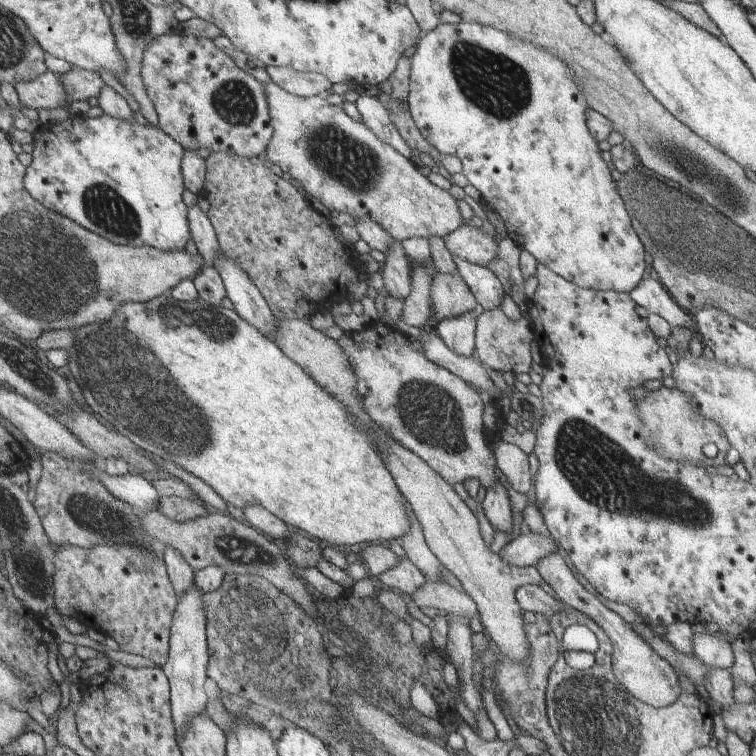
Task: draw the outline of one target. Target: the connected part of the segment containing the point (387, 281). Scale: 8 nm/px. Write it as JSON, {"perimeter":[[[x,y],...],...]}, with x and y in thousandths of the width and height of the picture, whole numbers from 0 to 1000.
{"perimeter":[[[526,317],[516,323],[503,361],[513,392],[534,397],[542,392],[546,385],[545,354],[532,321]]]}

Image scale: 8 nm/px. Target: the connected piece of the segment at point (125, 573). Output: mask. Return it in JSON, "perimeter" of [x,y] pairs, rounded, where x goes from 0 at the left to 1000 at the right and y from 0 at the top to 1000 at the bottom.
{"perimeter":[[[146,717],[144,720],[130,720],[130,722],[124,722],[124,725],[107,725],[98,722],[97,720],[85,718],[78,724],[74,724],[74,735],[71,737],[74,757],[71,762],[69,762],[70,782],[67,790],[71,791],[71,800],[81,812],[95,816],[114,827],[116,831],[130,833],[130,836],[151,844],[157,852],[159,860],[167,864],[200,870],[208,878],[216,880],[220,877],[222,866],[225,865],[225,832],[228,828],[228,820],[230,820],[230,808],[234,803],[235,791],[233,783],[230,783],[230,776],[225,770],[221,751],[214,739],[208,739],[205,730],[196,730],[196,728],[188,725],[188,722],[180,726],[179,722],[172,722],[172,718],[175,717],[165,718],[164,722],[160,720],[156,722],[148,722],[148,717]]]}

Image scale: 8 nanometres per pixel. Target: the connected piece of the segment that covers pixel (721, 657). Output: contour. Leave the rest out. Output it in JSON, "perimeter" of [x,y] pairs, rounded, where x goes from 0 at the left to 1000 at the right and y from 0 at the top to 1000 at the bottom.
{"perimeter":[[[917,839],[915,860],[919,868],[938,882],[966,886],[971,878],[967,851],[943,839]]]}

